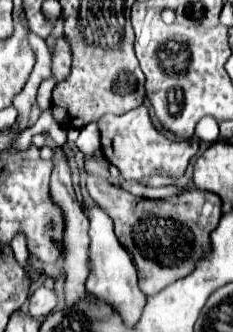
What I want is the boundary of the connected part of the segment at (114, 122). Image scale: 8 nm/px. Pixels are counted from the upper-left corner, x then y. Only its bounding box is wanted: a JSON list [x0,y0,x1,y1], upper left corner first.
[98,104,201,180]

